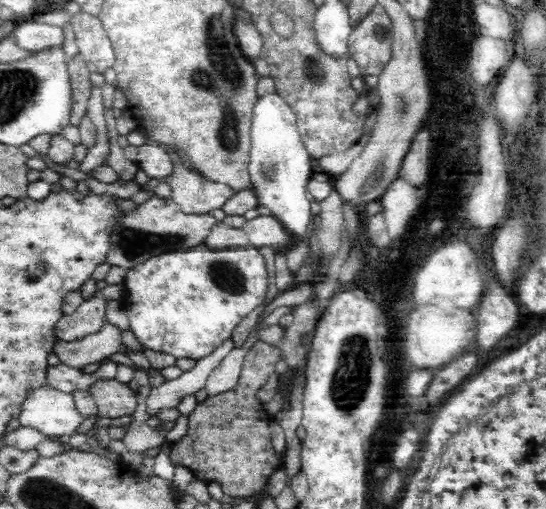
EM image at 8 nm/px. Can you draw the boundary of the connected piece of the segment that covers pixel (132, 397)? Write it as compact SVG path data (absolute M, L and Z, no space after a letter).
M117 379L95 381L88 389L98 409L98 417L123 417L131 415L137 407L136 392Z

